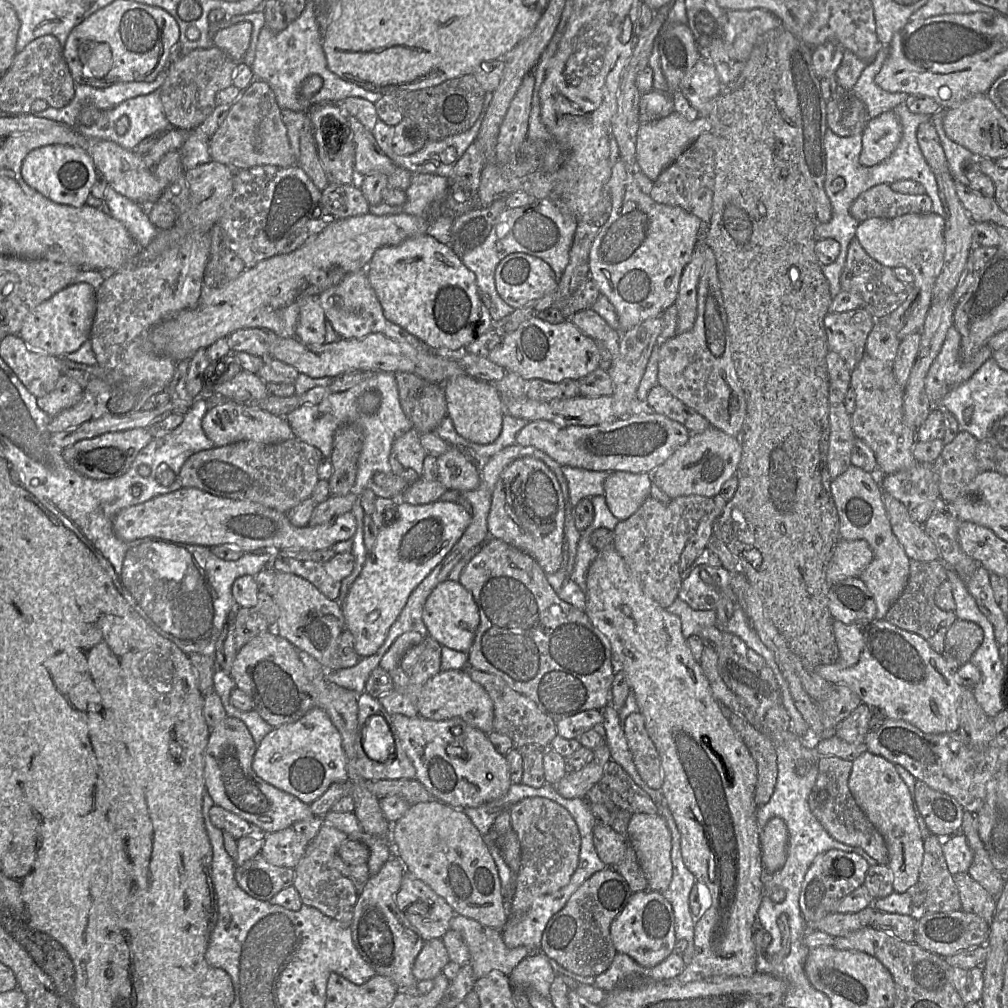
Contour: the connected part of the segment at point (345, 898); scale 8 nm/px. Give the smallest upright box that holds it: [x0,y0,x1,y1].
[294,824,358,926]

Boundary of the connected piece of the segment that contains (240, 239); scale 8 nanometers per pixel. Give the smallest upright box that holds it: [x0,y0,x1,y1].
[218,165,334,269]

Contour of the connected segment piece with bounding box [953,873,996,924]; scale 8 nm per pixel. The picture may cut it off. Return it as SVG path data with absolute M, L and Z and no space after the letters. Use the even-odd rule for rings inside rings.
M968 873L954 874L953 880L959 892L961 910L975 914L991 924L996 911L996 899Z

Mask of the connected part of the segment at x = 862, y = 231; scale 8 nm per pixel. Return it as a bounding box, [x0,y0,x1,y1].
[855,212,945,341]

